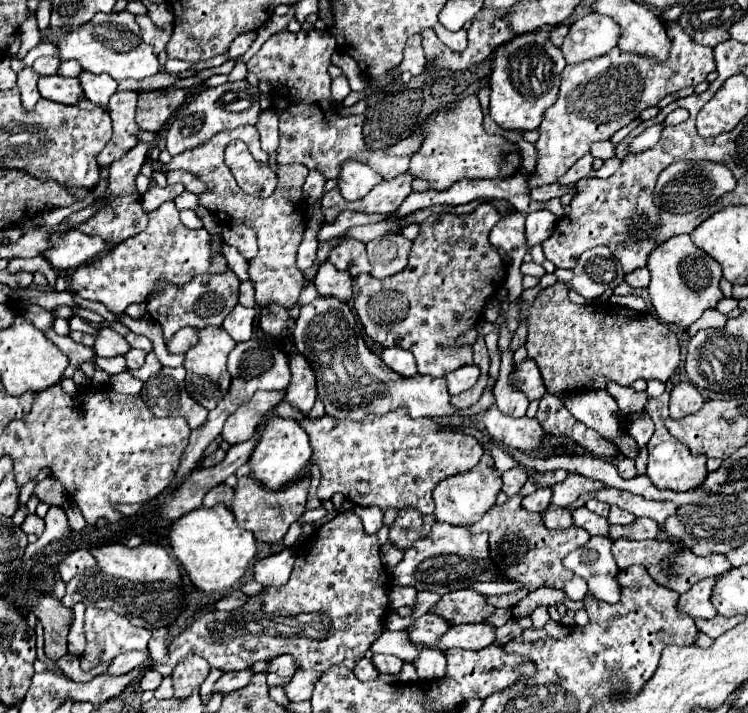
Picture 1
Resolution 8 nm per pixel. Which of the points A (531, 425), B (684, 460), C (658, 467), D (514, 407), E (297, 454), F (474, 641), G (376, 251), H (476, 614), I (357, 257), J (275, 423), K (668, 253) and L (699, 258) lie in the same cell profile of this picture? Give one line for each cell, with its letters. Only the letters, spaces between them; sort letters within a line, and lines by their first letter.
A
B C
D
E J
F
G
H
I
K L

